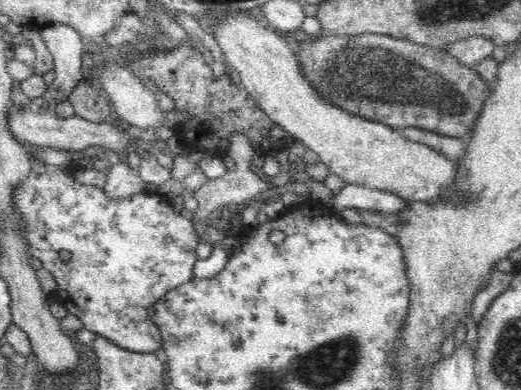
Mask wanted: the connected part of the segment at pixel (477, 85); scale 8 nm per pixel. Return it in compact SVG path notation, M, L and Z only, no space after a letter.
M372 32L359 36L319 34L313 39L314 41L300 42L302 51L297 54L297 59L305 77L321 93L321 97L347 112L394 129L415 127L445 136L469 139L485 100L491 96L492 86L487 84L473 67L462 65L439 47L428 47L410 40Z

